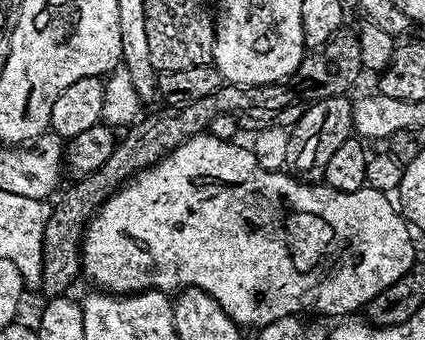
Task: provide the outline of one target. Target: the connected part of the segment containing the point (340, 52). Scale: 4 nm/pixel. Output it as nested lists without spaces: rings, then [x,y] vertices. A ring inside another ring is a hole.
[[[344,29],[337,32],[323,47],[314,48],[304,54],[299,62],[299,68],[294,75],[281,83],[266,83],[256,87],[242,87],[236,83],[224,82],[222,87],[213,89],[206,97],[193,101],[193,105],[184,107],[164,106],[163,111],[156,115],[140,118],[132,123],[128,135],[118,140],[112,155],[99,169],[89,173],[83,179],[76,179],[67,192],[54,200],[51,216],[44,231],[43,251],[43,283],[42,293],[47,299],[57,299],[68,294],[67,291],[75,283],[75,278],[81,275],[81,252],[83,249],[83,235],[87,225],[95,216],[99,206],[110,195],[120,190],[119,186],[128,179],[134,180],[140,173],[156,166],[165,155],[170,155],[176,147],[180,147],[187,139],[194,135],[202,135],[208,130],[210,122],[218,114],[242,112],[260,113],[259,111],[274,111],[279,113],[284,108],[290,108],[295,98],[314,101],[324,99],[330,95],[343,95],[358,81],[359,75],[364,74],[361,61],[361,45],[358,34],[349,33]]]

